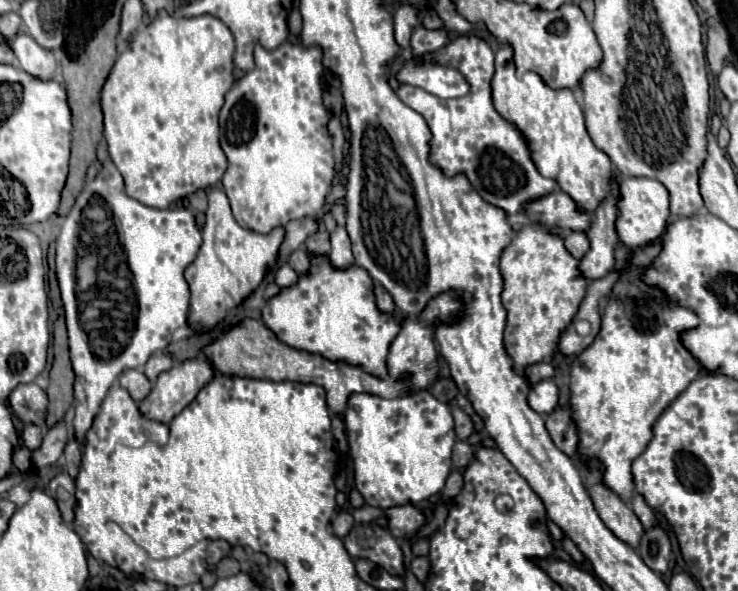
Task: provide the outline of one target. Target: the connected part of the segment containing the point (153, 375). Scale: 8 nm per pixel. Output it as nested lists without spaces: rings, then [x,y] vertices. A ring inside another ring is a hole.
[[[156,354],[156,356],[150,356],[150,360],[144,364],[144,374],[146,374],[146,378],[154,384],[154,380],[158,378],[158,374],[170,370],[172,366],[174,366],[174,362],[172,362],[170,356],[166,356],[166,354]]]

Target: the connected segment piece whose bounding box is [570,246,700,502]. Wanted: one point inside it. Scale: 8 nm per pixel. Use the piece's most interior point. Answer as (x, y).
(636, 366)

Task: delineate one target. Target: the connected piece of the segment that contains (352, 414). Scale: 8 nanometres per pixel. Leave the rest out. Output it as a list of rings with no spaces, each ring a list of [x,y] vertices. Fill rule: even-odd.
[[[420,390],[392,400],[354,394],[350,396],[344,422],[354,462],[354,482],[368,506],[390,508],[406,502],[416,504],[444,488],[452,470],[454,420],[450,408],[430,392]]]

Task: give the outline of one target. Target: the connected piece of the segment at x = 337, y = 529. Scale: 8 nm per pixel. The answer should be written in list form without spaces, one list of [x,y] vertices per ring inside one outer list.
[[[340,512],[340,514],[336,514],[334,520],[332,520],[332,530],[334,530],[334,534],[336,534],[338,538],[344,538],[344,536],[350,532],[352,524],[354,524],[354,518],[352,518],[348,512]]]

